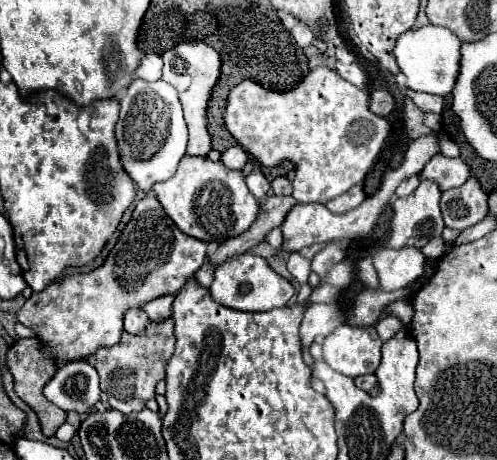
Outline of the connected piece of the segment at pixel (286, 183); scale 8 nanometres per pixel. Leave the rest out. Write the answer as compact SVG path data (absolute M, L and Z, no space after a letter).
M277 177L271 181L271 187L273 187L273 193L275 195L291 195L293 193L293 187L291 187L291 181L287 177Z

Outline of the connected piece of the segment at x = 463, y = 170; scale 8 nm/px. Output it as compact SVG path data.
M431 157L421 171L421 179L431 179L439 185L441 191L461 187L469 177L469 167L459 159L449 157Z

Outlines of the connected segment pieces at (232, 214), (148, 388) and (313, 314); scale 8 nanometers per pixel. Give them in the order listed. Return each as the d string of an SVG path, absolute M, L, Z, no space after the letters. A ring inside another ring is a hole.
M185 155L177 173L167 181L157 183L153 191L175 225L189 237L201 239L205 243L223 243L247 231L259 215L259 201L247 189L243 173L227 169L221 161L213 163L207 157Z
M171 319L163 323L151 321L143 335L135 337L123 333L123 339L113 347L101 347L95 353L99 361L95 369L101 377L101 391L107 397L109 407L121 411L123 415L143 409L145 403L155 397L155 385L161 379L165 379L165 363L169 361L173 351L175 351L175 335Z
M323 303L309 305L301 323L301 343L309 347L317 335L323 335L323 337L331 335L335 327L343 325L343 321L345 319L341 317L339 307L323 305Z

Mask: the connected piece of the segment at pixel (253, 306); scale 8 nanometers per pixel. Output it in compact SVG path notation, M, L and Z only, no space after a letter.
M245 253L235 259L229 259L227 263L215 269L209 293L217 303L237 311L269 311L275 307L285 307L289 299L295 295L295 287L285 277L275 273L265 263L265 259Z

